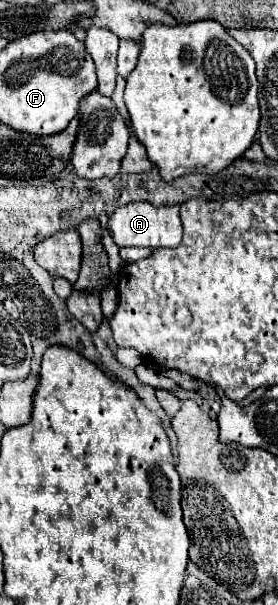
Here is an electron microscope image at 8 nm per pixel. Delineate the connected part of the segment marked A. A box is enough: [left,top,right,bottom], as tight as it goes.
[107,201,183,247]

